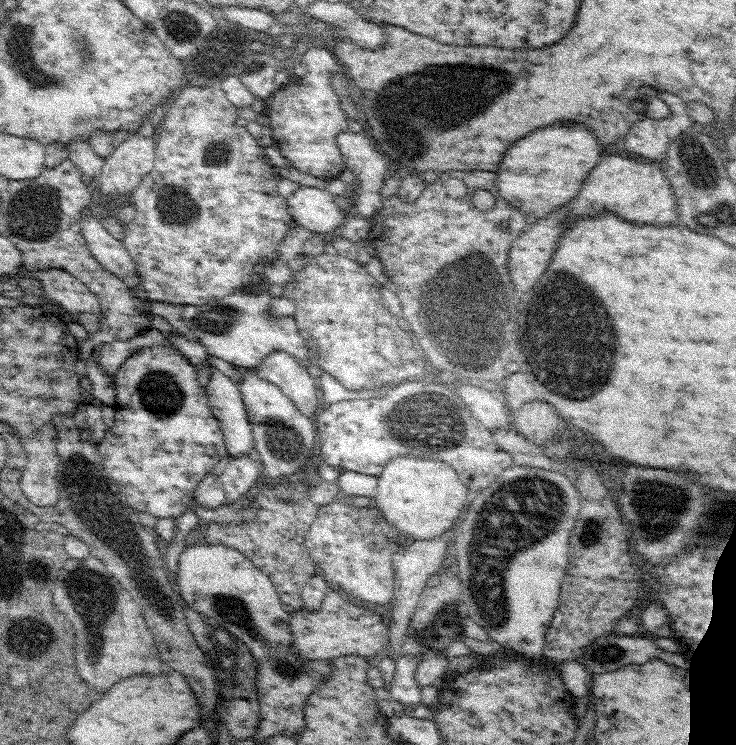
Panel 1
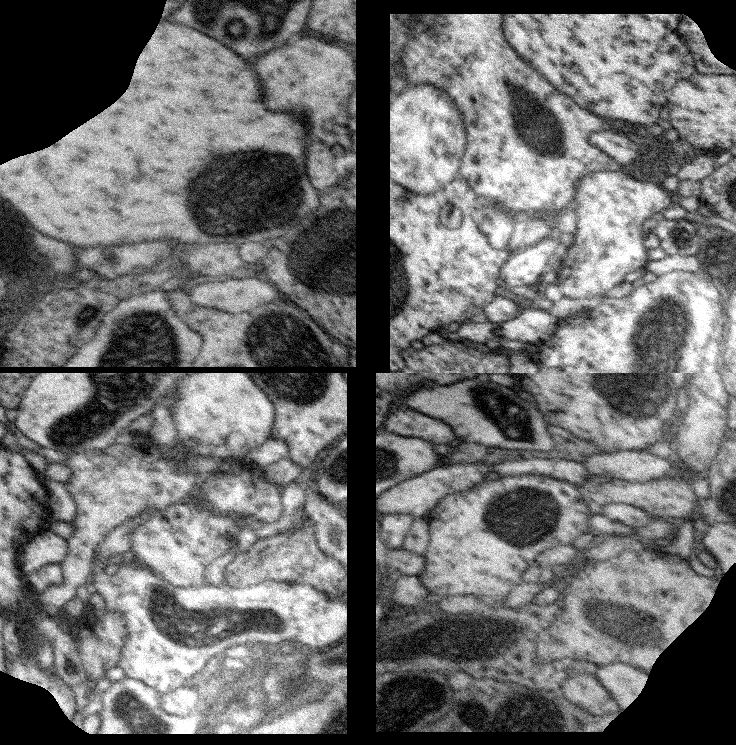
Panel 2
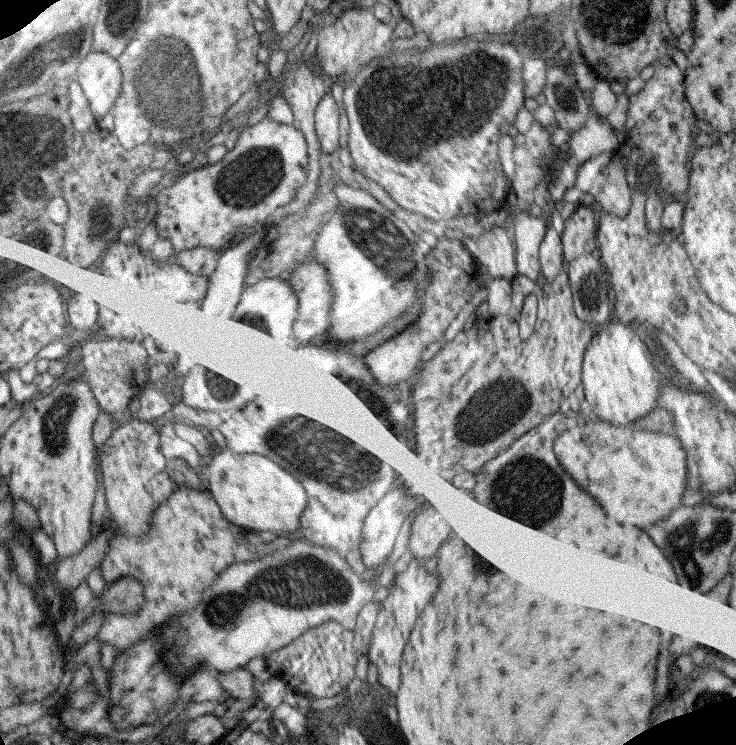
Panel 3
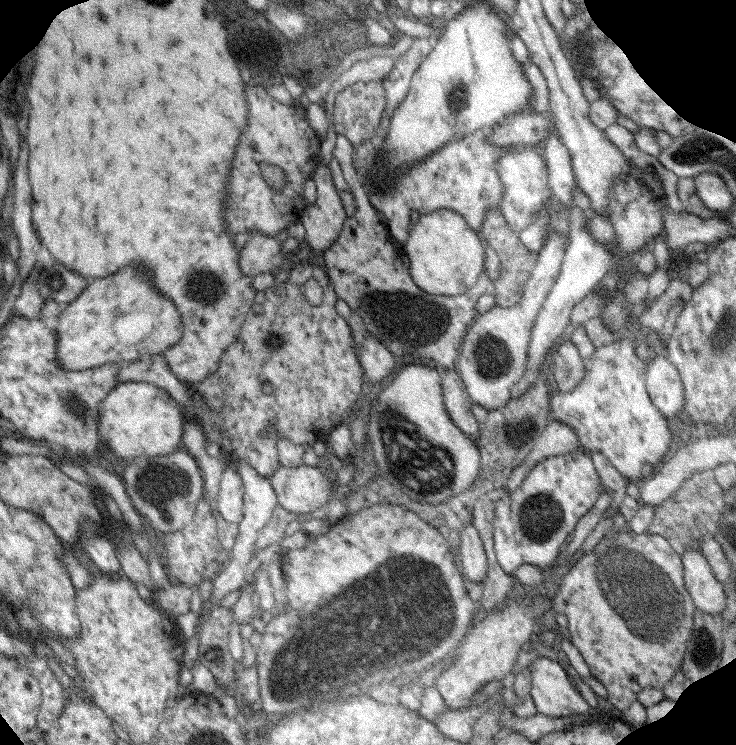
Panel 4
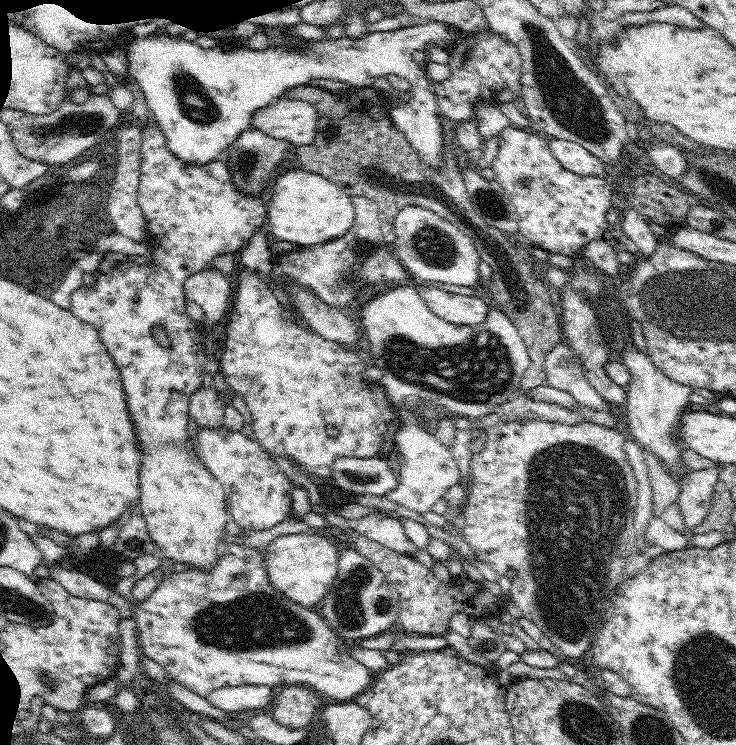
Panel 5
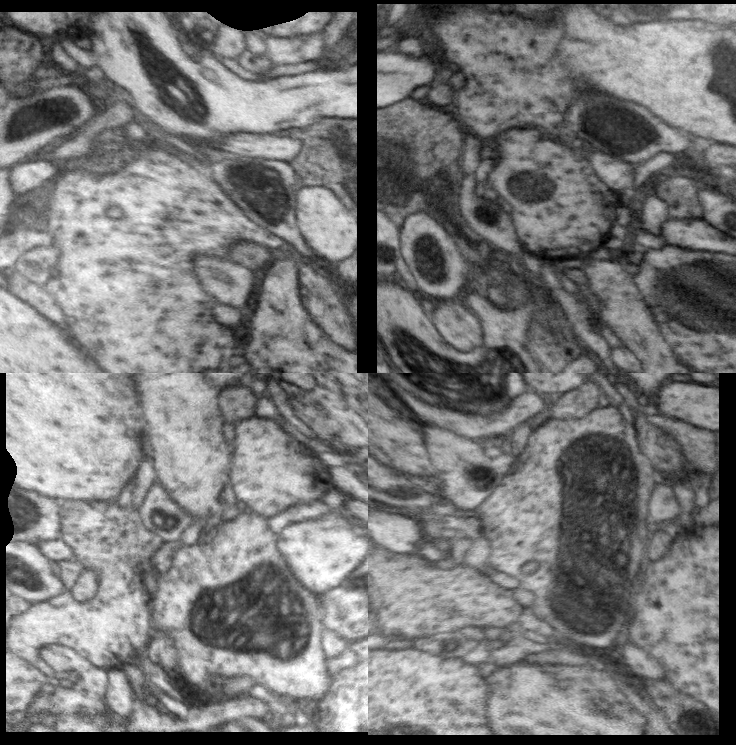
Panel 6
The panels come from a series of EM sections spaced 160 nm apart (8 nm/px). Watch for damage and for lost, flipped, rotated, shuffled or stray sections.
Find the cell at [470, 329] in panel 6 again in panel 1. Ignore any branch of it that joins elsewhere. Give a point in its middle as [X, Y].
[279, 368]

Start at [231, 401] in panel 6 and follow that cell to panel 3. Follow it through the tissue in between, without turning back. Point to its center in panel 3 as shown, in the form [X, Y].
[430, 529]

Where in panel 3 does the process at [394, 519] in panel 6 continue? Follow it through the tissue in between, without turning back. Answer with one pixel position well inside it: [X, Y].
[551, 254]

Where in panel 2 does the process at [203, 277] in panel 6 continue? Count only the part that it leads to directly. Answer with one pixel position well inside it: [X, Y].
[238, 295]

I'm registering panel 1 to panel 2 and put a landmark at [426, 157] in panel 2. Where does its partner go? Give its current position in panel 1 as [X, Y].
[510, 184]

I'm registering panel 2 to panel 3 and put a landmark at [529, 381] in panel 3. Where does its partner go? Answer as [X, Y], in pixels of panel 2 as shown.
[401, 270]

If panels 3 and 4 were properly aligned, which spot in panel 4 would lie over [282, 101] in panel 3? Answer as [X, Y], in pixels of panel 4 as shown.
[532, 589]

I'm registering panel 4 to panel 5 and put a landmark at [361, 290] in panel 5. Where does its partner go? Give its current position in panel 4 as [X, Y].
[418, 337]

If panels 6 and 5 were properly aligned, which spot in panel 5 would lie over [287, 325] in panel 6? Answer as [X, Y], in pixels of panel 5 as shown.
[260, 315]

